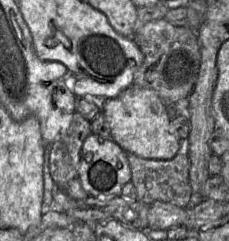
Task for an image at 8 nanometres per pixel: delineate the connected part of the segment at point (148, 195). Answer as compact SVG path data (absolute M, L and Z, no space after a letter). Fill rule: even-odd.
M180 150L169 160L144 159L134 154L128 153L128 162L131 170L131 180L133 183L137 199L146 204L159 201L172 205L187 208L191 205L192 189L189 181L189 159L185 150Z

